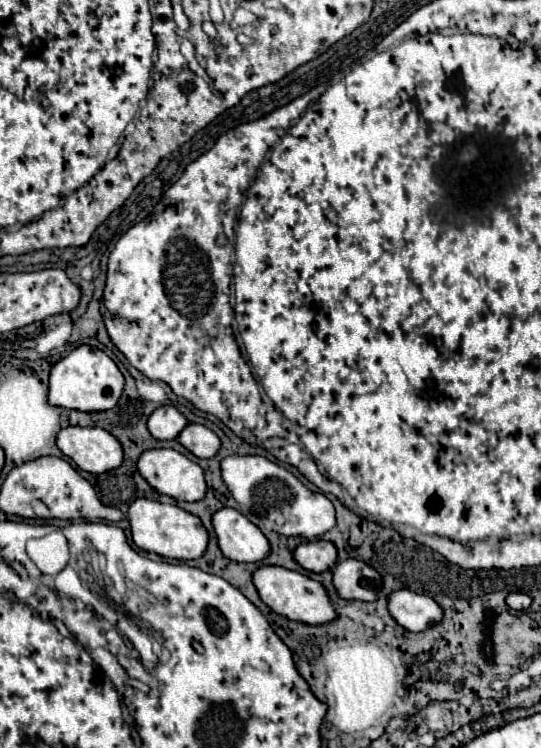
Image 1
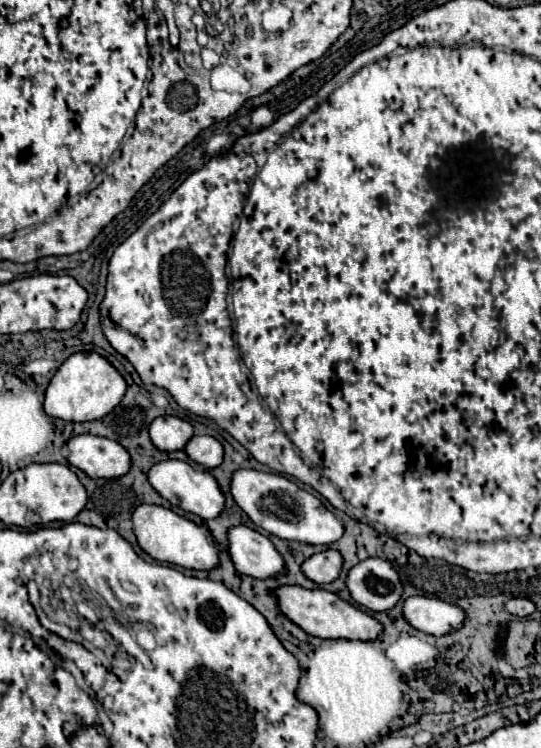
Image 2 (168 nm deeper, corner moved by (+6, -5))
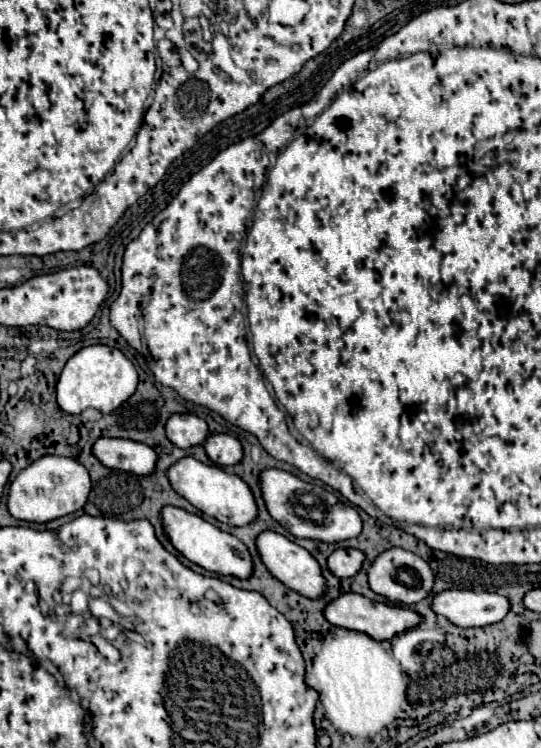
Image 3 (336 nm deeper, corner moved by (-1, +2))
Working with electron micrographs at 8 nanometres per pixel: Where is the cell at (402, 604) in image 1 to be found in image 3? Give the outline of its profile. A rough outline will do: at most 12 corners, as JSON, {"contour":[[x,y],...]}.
{"contour":[[444,590],[436,614],[460,628],[488,626],[510,612],[496,592]]}

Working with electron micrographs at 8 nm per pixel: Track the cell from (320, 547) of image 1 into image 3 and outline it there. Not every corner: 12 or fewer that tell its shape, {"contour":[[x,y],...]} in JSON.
{"contour":[[338,548],[328,568],[338,578],[352,578],[366,556],[354,548]]}

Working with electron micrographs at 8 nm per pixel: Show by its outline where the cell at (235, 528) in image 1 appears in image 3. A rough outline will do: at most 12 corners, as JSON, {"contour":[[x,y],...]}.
{"contour":[[266,530],[256,546],[266,568],[290,590],[328,592],[316,558]]}

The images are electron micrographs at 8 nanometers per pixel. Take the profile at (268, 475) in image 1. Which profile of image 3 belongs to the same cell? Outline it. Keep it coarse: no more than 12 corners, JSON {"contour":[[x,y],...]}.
{"contour":[[264,470],[266,508],[296,538],[360,536],[358,510],[284,470]]}

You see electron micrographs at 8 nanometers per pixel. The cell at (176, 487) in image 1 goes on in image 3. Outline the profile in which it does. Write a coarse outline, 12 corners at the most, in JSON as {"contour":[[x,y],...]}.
{"contour":[[186,456],[172,488],[206,516],[244,526],[258,506],[240,476]]}

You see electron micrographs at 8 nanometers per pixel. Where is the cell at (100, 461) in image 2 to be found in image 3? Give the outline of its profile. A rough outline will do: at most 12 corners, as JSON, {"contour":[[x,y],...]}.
{"contour":[[100,438],[94,456],[108,468],[150,476],[156,452],[134,440]]}

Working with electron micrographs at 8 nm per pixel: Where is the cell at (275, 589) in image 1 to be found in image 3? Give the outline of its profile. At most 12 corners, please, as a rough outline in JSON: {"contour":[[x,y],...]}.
{"contour":[[342,594],[334,626],[390,640],[422,622],[416,610]]}

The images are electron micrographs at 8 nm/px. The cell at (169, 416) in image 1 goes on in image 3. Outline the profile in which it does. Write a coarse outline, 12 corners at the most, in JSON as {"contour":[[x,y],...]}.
{"contour":[[172,414],[166,436],[178,448],[204,444],[208,424],[194,414]]}

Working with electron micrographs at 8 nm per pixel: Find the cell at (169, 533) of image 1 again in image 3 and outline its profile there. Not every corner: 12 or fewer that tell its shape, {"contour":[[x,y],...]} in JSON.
{"contour":[[166,506],[170,542],[208,572],[246,580],[250,552],[204,518]]}

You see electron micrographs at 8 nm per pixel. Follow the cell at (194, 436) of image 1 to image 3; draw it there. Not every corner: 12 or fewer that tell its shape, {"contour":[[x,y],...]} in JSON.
{"contour":[[228,434],[204,442],[208,458],[218,466],[242,460],[242,444]]}

